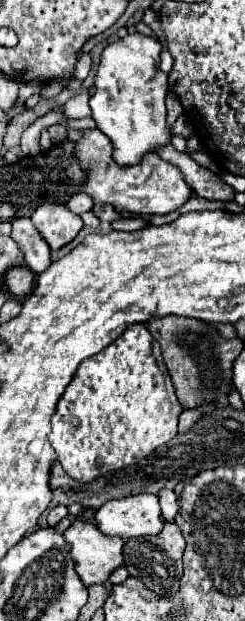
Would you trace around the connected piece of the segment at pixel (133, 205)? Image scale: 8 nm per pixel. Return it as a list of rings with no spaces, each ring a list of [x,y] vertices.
[[[99,129],[83,131],[83,137],[77,141],[75,149],[77,159],[87,171],[87,183],[83,185],[83,191],[93,197],[93,201],[109,203],[115,209],[123,209],[137,215],[167,215],[185,205],[185,201],[193,193],[193,189],[185,183],[183,173],[175,165],[163,161],[157,153],[145,155],[139,165],[119,167],[111,157],[111,141],[103,137]]]

